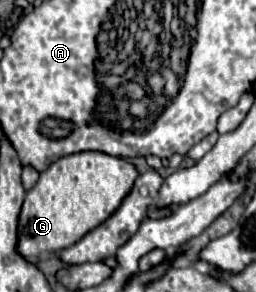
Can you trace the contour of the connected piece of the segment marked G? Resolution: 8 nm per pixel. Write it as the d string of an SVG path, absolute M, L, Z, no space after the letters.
M78 152L58 158L40 174L38 184L26 192L18 226L18 252L26 260L36 260L42 252L58 252L72 246L120 208L136 178L134 164L104 152Z

